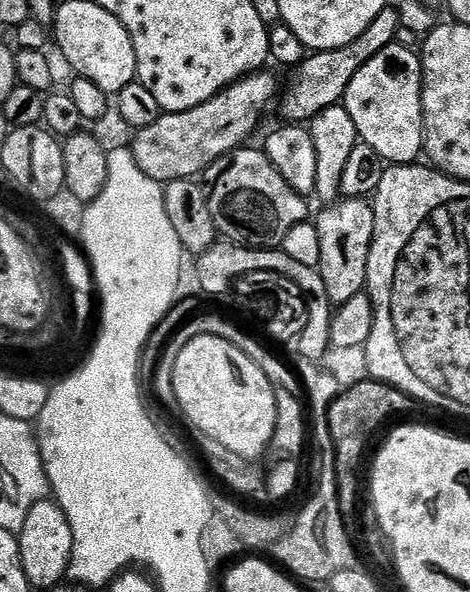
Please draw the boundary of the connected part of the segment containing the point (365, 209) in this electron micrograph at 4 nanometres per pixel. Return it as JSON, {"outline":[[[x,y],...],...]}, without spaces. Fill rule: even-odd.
{"outline":[[[345,197],[323,207],[326,208],[316,218],[320,239],[317,269],[331,304],[341,305],[365,288],[366,262],[370,256],[370,242],[373,241],[373,209],[365,198]]]}

